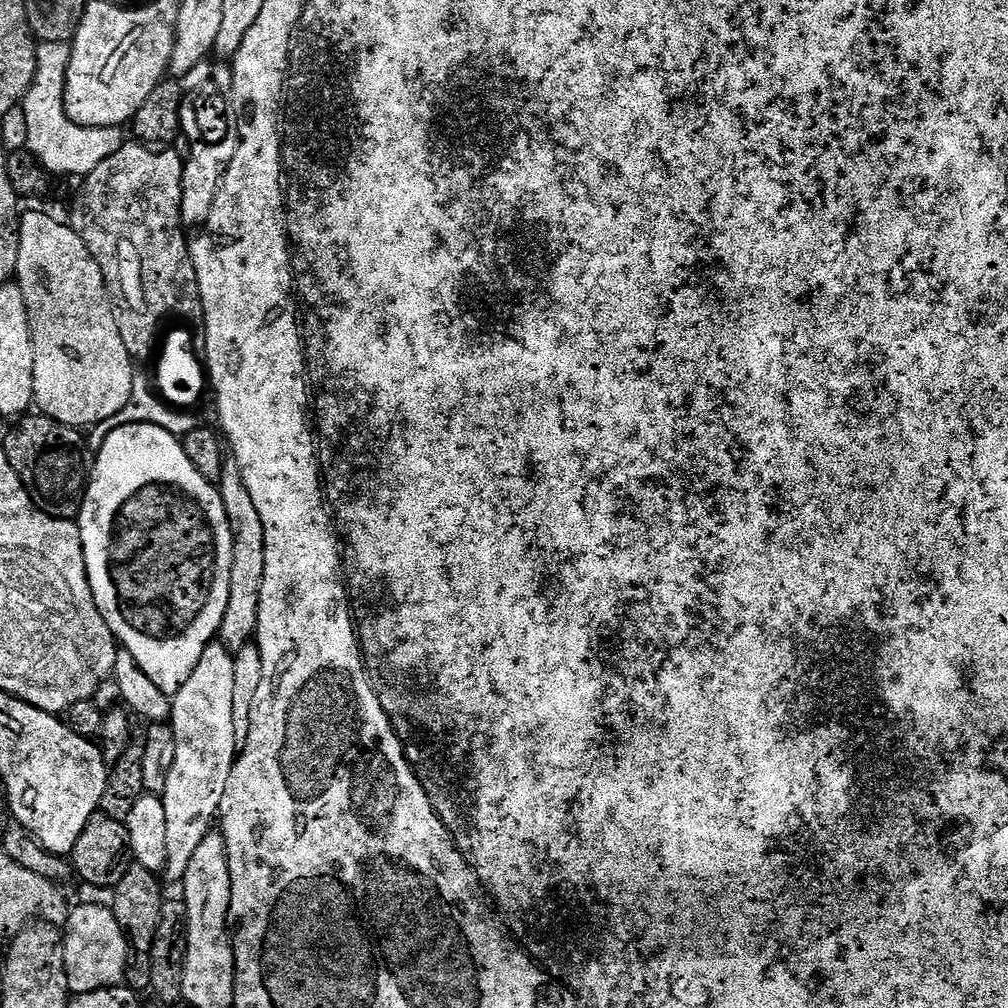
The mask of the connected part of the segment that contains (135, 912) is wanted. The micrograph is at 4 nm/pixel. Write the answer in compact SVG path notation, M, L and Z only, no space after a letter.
M133 863L132 868L126 870L126 878L122 878L122 882L118 882L114 890L113 896L116 897L110 901L114 918L128 938L130 959L126 984L137 994L143 994L144 991L147 993L152 987L152 947L166 903L166 895L164 896L163 890L160 889L160 884L162 885L162 880L157 873L146 870L146 866Z

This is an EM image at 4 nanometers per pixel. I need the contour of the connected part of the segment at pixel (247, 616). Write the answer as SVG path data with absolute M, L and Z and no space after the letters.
M225 459L218 487L232 531L230 602L226 602L226 614L222 618L218 640L231 650L239 650L253 643L258 626L258 606L266 574L266 530L262 530L262 518L250 498L250 490L246 490L242 470L237 466L235 459Z

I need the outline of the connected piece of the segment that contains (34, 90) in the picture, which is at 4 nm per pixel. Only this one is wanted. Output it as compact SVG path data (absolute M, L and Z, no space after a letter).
M40 42L36 46L36 77L32 79L30 90L24 95L22 107L26 114L26 130L28 131L27 151L33 152L40 159L40 165L49 173L65 172L68 176L83 178L110 154L120 149L125 139L123 127L87 128L75 124L64 109L64 83L66 70L72 53L71 43Z

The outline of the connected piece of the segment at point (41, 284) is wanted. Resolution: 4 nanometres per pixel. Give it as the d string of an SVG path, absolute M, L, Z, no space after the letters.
M25 211L20 217L20 249L15 279L28 289L24 293L24 301L34 346L35 407L59 424L77 430L88 430L104 419L114 418L130 402L132 387L138 376L135 371L132 372L134 361L118 330L116 310L108 297L104 272L82 238L65 221L63 224L44 212Z

